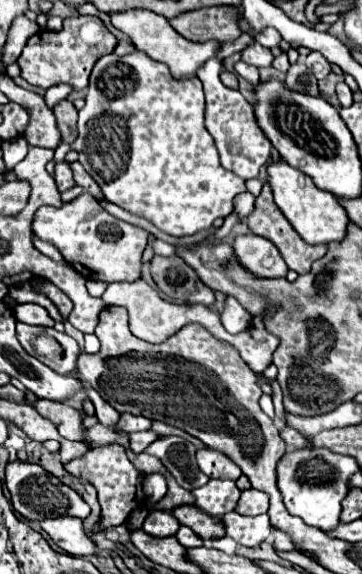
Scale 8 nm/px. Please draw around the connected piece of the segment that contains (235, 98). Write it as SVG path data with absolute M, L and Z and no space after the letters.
M241 35L239 39L231 41L231 43L221 43L217 49L217 55L211 57L209 61L205 61L199 69L197 69L197 77L203 83L205 89L205 127L211 133L211 137L215 139L219 157L221 157L221 165L239 175L241 179L253 179L259 175L259 169L267 163L269 155L271 155L271 143L265 139L265 135L261 135L261 129L257 127L255 115L253 115L253 107L251 103L245 101L245 97L235 91L235 89L227 89L221 79L219 73L223 69L223 59L241 51L243 47L247 47L247 43L251 43L253 37L251 35Z

